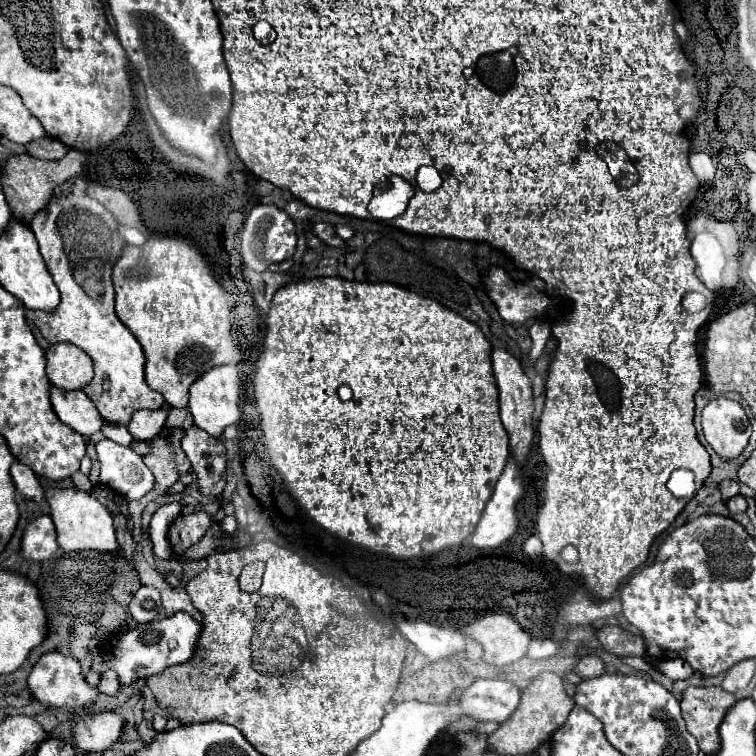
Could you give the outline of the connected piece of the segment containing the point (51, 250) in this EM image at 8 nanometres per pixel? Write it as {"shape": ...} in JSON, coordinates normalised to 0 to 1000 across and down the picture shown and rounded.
{"shape":[[[108,231],[98,234],[95,250],[82,261],[71,258],[61,276],[53,276],[40,292],[61,353],[79,385],[79,403],[63,414],[34,409],[34,422],[53,435],[63,454],[98,454],[122,472],[124,504],[111,512],[111,520],[124,530],[138,557],[169,562],[177,544],[212,541],[217,528],[193,509],[190,464],[151,414],[148,353],[169,321],[159,313],[151,284],[116,261],[114,247],[116,242]]]}

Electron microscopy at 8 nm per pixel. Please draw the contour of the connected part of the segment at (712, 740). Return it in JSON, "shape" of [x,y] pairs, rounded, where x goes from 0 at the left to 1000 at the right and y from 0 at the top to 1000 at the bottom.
{"shape":[[[910,909],[902,917],[902,946],[910,970],[923,980],[923,988],[934,999],[952,993],[950,962],[963,938],[974,930],[974,922],[955,909]]]}

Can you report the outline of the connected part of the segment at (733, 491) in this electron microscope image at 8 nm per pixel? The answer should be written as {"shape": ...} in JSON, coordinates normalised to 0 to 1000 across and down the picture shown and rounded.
{"shape":[[[959,635],[952,640],[955,663],[962,664],[963,660],[978,652],[978,640],[972,635]]]}

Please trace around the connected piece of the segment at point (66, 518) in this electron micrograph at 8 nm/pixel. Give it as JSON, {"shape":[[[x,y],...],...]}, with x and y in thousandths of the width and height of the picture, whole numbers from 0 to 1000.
{"shape":[[[66,647],[63,649],[63,668],[66,681],[77,702],[77,721],[85,729],[111,729],[111,726],[127,726],[132,731],[156,731],[156,716],[153,716],[153,697],[148,689],[148,681],[143,673],[124,660],[119,652],[106,647]]]}

